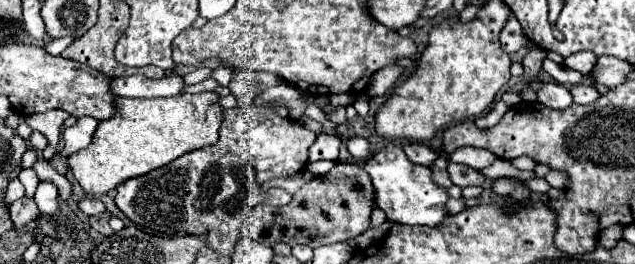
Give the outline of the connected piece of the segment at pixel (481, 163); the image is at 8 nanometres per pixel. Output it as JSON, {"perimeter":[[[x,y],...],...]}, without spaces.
{"perimeter":[[[458,147],[458,149],[450,155],[450,161],[464,163],[464,165],[470,165],[470,167],[476,167],[476,169],[484,169],[484,167],[492,165],[496,159],[498,159],[498,157],[496,157],[492,151],[478,149],[478,147]]]}

